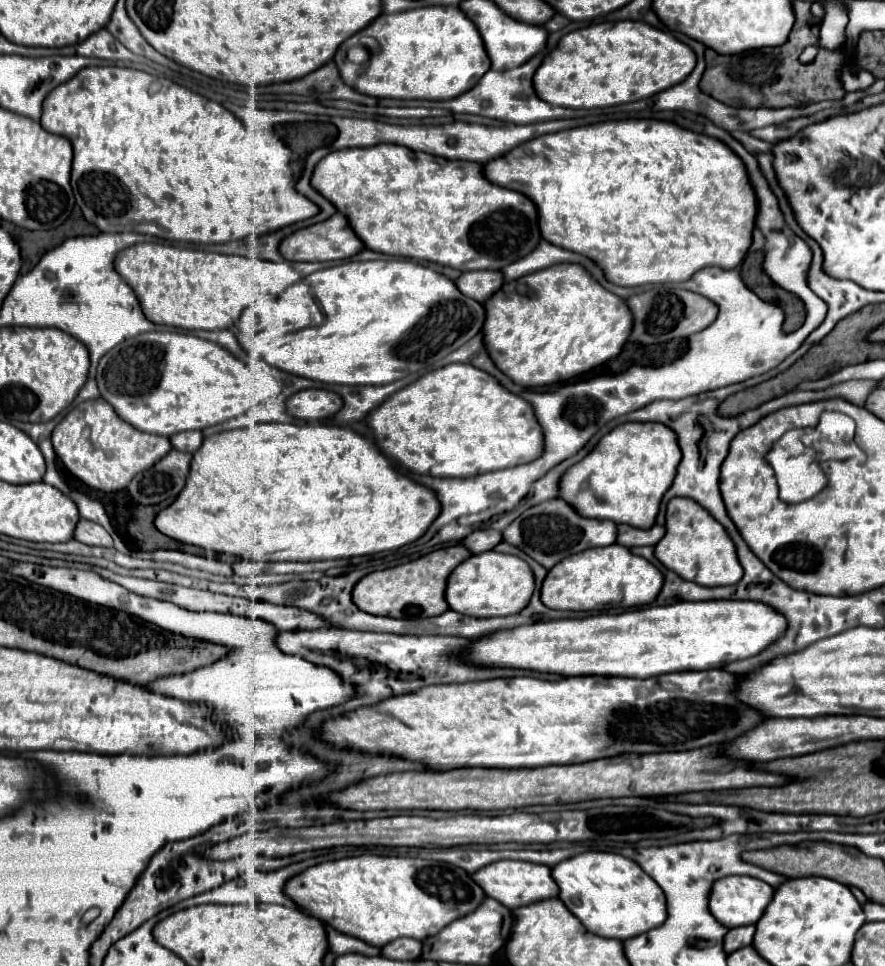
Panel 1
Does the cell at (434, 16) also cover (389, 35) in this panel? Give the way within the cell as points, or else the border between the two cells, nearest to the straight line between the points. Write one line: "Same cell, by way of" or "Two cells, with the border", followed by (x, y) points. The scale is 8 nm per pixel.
Same cell, by way of (434, 40)

